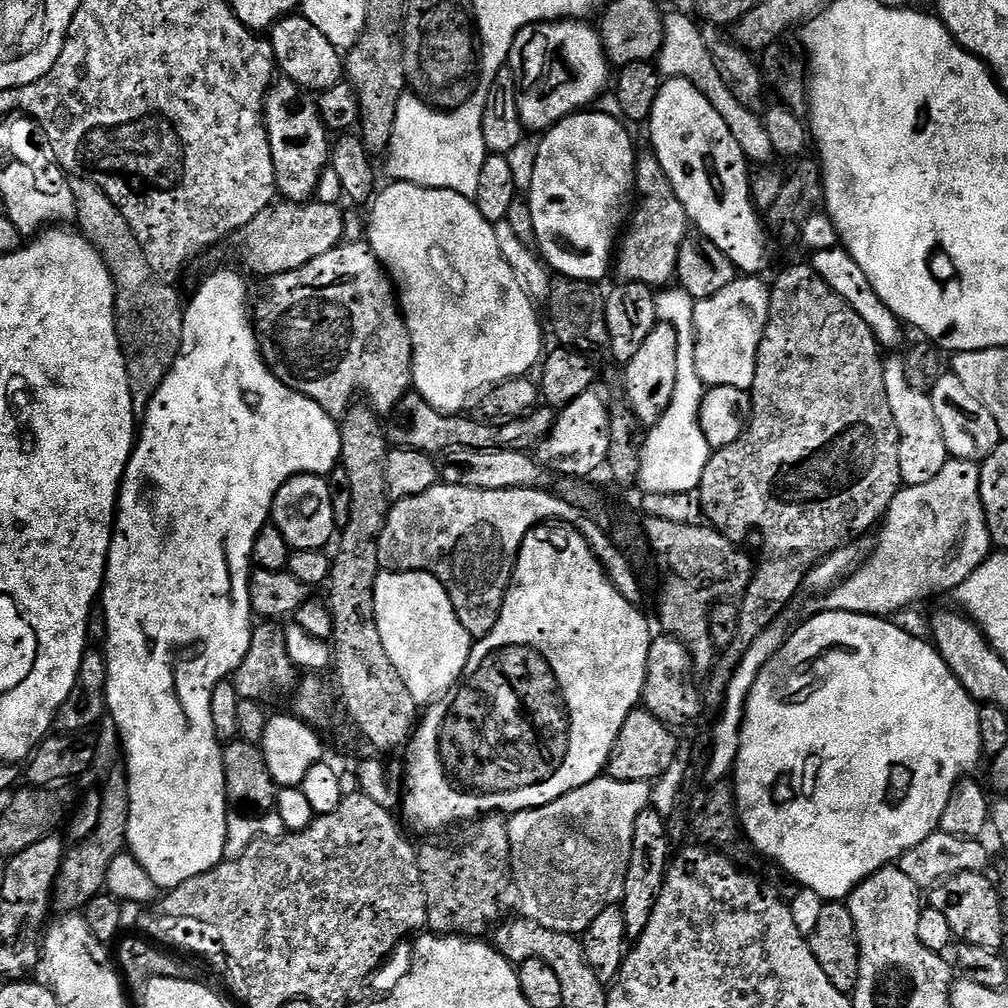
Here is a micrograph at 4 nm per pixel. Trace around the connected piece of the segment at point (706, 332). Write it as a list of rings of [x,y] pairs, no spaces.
[[[737,278],[710,299],[696,301],[696,365],[705,385],[751,389],[756,377],[758,346],[764,340],[772,297],[769,285],[760,280],[763,279]]]

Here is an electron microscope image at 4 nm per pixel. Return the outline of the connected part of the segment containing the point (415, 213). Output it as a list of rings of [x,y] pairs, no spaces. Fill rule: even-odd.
[[[392,182],[389,185],[389,188],[381,196],[379,193],[371,201],[372,213],[368,216],[366,243],[372,247],[372,253],[376,255],[378,262],[387,272],[389,281],[398,297],[400,311],[404,314],[404,325],[408,327],[412,343],[412,388],[415,395],[426,398],[426,402],[430,402],[430,406],[434,406],[434,410],[460,414],[467,409],[464,407],[467,406],[468,399],[475,392],[483,393],[504,380],[512,380],[516,376],[528,376],[531,368],[535,369],[545,355],[544,332],[546,336],[546,328],[542,323],[541,313],[540,316],[536,313],[537,301],[529,298],[526,290],[522,290],[522,286],[518,286],[518,278],[514,278],[514,270],[510,270],[510,262],[506,262],[502,250],[498,250],[495,227],[489,220],[482,218],[475,199],[458,194],[454,190],[423,188],[417,184],[403,182]]]

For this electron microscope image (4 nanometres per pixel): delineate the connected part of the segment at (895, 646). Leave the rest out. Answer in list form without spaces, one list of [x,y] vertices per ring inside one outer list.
[[[817,611],[817,616],[812,616],[796,633],[789,635],[785,639],[784,644],[774,654],[774,658],[770,658],[770,662],[766,662],[766,666],[762,666],[762,674],[758,674],[758,682],[754,682],[754,690],[750,690],[750,698],[744,707],[744,724],[740,727],[740,749],[736,754],[736,762],[734,765],[734,787],[736,789],[736,814],[740,822],[740,827],[753,849],[757,853],[761,852],[764,856],[769,856],[782,871],[788,876],[793,876],[797,880],[799,887],[809,888],[816,894],[820,895],[825,902],[844,902],[853,890],[858,887],[866,878],[870,878],[879,868],[886,868],[895,865],[901,856],[905,856],[907,852],[914,846],[918,846],[918,842],[922,842],[932,832],[937,831],[942,818],[942,810],[946,810],[946,802],[950,802],[950,794],[954,790],[954,786],[959,784],[961,779],[972,774],[972,771],[979,766],[982,761],[982,753],[980,750],[980,735],[978,734],[978,714],[981,705],[973,700],[972,695],[965,690],[962,682],[958,682],[958,678],[954,678],[954,674],[946,666],[946,662],[942,662],[942,658],[937,654],[935,647],[927,639],[919,640],[916,636],[911,636],[904,628],[892,624],[891,619],[881,618],[879,616],[863,616],[862,614],[850,614],[849,612],[826,612]]]

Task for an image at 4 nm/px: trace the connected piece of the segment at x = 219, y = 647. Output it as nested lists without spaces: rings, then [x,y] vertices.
[[[224,268],[221,272],[212,272],[200,284],[200,289],[192,296],[192,301],[187,301],[184,311],[184,333],[182,334],[181,350],[177,355],[177,360],[173,362],[171,370],[166,374],[165,380],[159,386],[156,393],[153,394],[152,400],[145,410],[142,423],[138,428],[138,439],[135,448],[132,449],[132,457],[128,459],[128,465],[124,471],[124,481],[120,484],[120,494],[116,501],[116,522],[110,542],[110,550],[108,551],[108,565],[104,571],[104,587],[102,589],[102,607],[105,610],[105,618],[102,621],[103,627],[108,627],[108,650],[106,649],[106,663],[108,667],[108,685],[105,688],[107,696],[107,715],[116,723],[119,732],[119,738],[122,745],[123,755],[128,755],[126,759],[126,767],[128,770],[128,797],[130,798],[130,822],[128,823],[128,842],[127,851],[132,854],[133,858],[141,864],[142,869],[146,870],[146,874],[153,879],[156,887],[160,890],[171,890],[182,886],[182,882],[190,882],[190,878],[198,878],[198,874],[206,874],[206,870],[216,867],[217,864],[224,860],[224,847],[226,846],[227,822],[230,815],[230,805],[228,803],[228,795],[226,794],[226,774],[224,773],[224,750],[222,742],[214,734],[214,718],[210,718],[210,698],[212,692],[220,684],[225,683],[240,667],[240,663],[246,658],[246,654],[250,650],[250,642],[252,641],[252,630],[254,627],[254,613],[250,606],[250,578],[254,571],[252,562],[252,551],[254,550],[254,538],[264,529],[265,524],[269,523],[272,515],[272,503],[278,494],[280,487],[290,478],[295,476],[322,476],[327,477],[333,472],[340,463],[340,425],[330,414],[326,414],[326,410],[322,410],[322,406],[318,406],[318,402],[314,402],[310,398],[306,398],[302,394],[298,394],[294,390],[290,390],[290,386],[286,386],[278,379],[274,373],[268,369],[268,364],[264,360],[264,356],[260,353],[260,344],[256,341],[256,329],[254,327],[254,316],[250,311],[250,296],[248,300],[248,284],[244,281],[245,273],[243,271],[235,272],[232,268]]]

